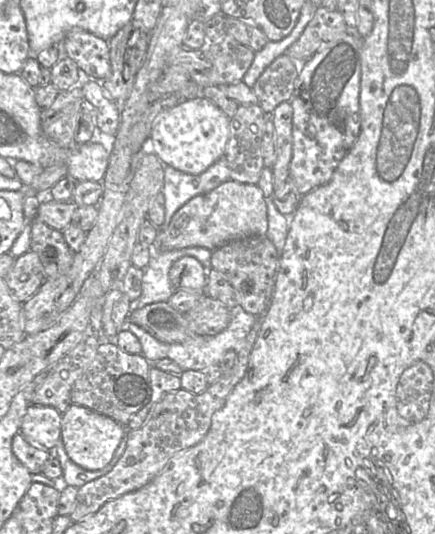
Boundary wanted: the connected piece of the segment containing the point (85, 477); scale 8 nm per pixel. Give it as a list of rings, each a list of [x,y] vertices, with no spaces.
[[[127,433],[121,440],[119,446],[117,447],[112,460],[102,469],[96,471],[85,470],[75,464],[68,456],[63,441],[60,438],[54,451],[51,452],[51,456],[56,456],[59,459],[60,465],[63,470],[63,478],[68,486],[73,486],[76,488],[82,487],[84,484],[95,480],[108,472],[110,472],[116,465],[120,457],[123,455],[127,446]]]

